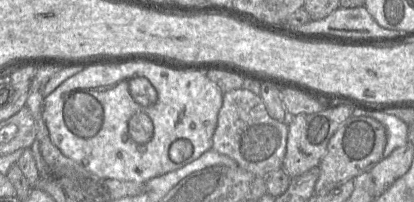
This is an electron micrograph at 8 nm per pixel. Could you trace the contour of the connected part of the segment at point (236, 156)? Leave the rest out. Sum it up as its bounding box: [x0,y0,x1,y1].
[212,88,287,177]

